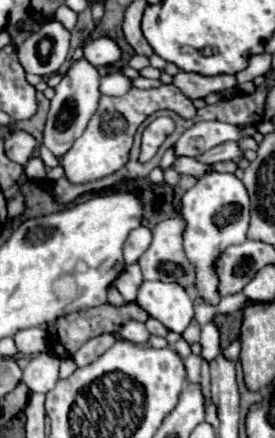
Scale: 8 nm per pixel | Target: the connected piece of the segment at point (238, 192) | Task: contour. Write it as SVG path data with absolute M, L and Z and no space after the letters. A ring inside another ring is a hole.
M210 172L184 192L180 198L180 216L186 222L182 232L184 252L190 264L194 266L196 278L190 286L192 294L202 298L208 304L218 304L222 300L218 292L220 276L216 270L216 260L220 260L222 252L232 244L242 244L246 240L248 222L250 222L250 198L246 186L236 174L228 172Z

